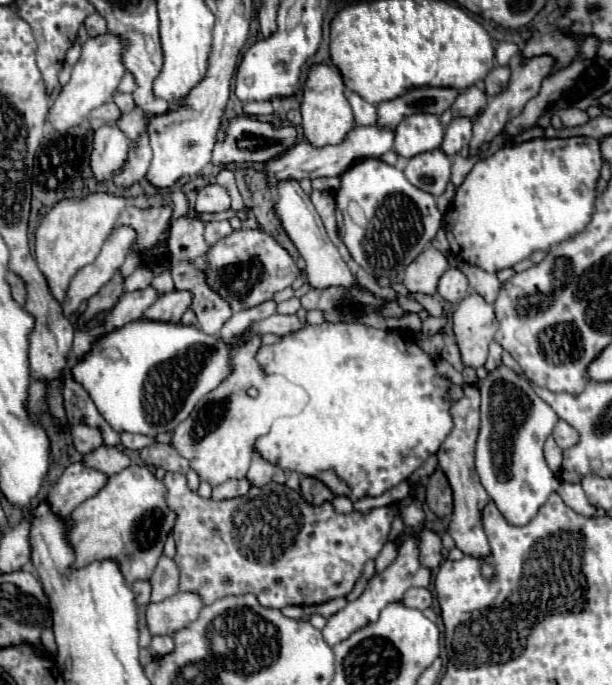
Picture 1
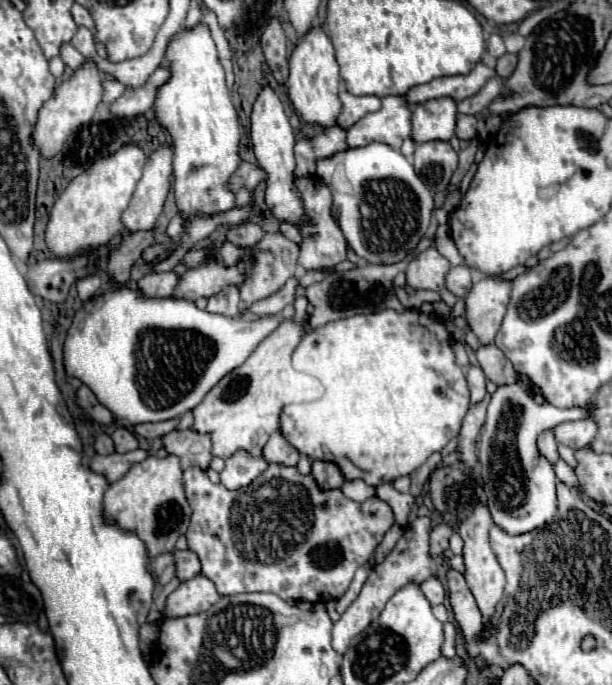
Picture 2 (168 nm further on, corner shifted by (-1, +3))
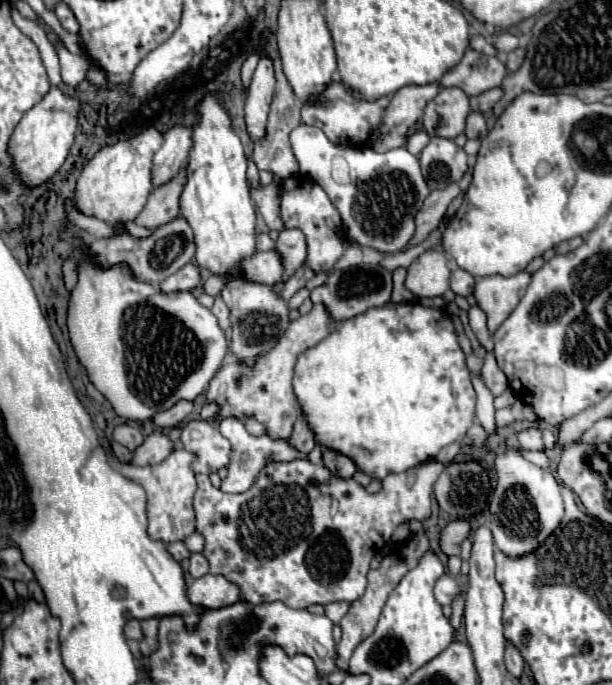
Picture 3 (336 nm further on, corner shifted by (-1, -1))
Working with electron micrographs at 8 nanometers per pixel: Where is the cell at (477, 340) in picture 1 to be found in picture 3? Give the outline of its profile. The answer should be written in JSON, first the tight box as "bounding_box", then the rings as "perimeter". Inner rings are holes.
{"bounding_box":[474,272,530,332],"perimeter":[[[518,272],[514,276],[484,276],[476,282],[474,296],[478,306],[488,314],[488,330],[494,332],[518,306],[530,284],[530,272]]]}

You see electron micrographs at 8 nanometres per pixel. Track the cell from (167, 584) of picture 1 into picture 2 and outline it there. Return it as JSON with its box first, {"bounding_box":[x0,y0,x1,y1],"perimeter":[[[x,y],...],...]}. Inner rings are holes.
{"bounding_box":[174,550,200,582],"perimeter":[[[174,550],[174,562],[176,562],[176,578],[180,582],[186,582],[200,572],[198,556],[190,550]]]}

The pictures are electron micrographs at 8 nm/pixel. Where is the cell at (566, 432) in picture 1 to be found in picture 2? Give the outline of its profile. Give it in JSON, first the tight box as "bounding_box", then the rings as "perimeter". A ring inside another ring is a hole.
{"bounding_box":[554,420,596,448],"perimeter":[[[578,420],[578,422],[562,422],[554,428],[554,436],[558,444],[570,448],[584,448],[596,436],[596,424],[592,420]]]}

